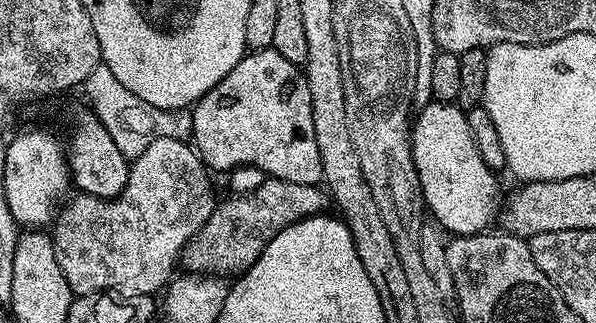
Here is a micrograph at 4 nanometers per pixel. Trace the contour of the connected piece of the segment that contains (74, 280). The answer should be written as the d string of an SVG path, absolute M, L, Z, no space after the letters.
M161 137L130 164L125 189L116 199L72 194L53 220L57 265L69 281L72 296L98 291L150 296L162 292L173 278L171 270L180 262L188 239L213 213L217 196L211 192L210 177L190 142Z

